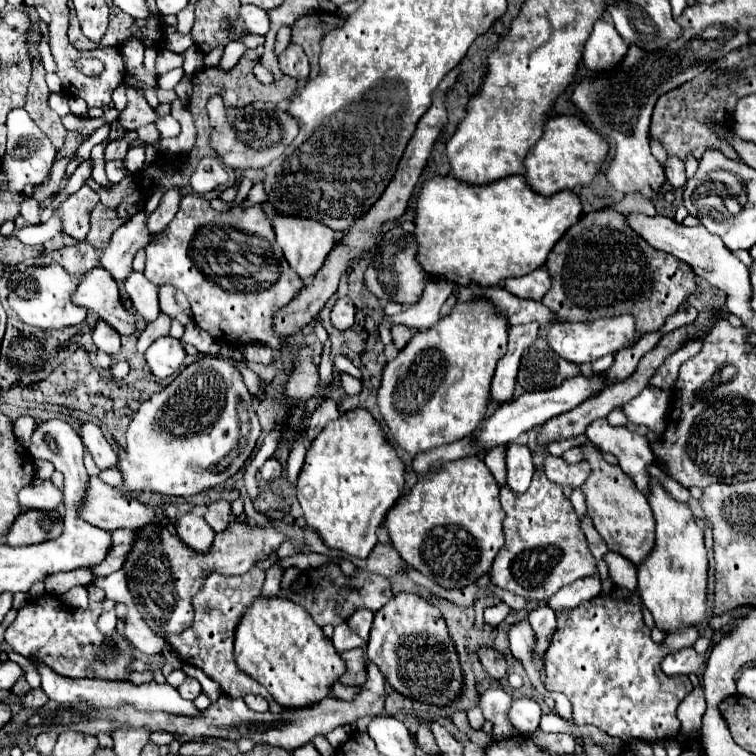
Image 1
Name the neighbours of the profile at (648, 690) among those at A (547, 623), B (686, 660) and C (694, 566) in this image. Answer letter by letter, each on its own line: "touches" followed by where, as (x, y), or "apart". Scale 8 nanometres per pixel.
A: touches (553, 632)
B: touches (665, 672)
C: touches (639, 598)

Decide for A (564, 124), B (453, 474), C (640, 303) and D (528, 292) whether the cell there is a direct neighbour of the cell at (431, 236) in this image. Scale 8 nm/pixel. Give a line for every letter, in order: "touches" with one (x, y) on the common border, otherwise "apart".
A: touches (540, 193)
B: apart
C: touches (561, 237)
D: touches (523, 275)

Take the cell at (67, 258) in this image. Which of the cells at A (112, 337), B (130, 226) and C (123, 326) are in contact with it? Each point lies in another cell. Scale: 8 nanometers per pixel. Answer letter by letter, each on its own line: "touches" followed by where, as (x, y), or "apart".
A: apart
B: touches (100, 257)
C: touches (91, 268)

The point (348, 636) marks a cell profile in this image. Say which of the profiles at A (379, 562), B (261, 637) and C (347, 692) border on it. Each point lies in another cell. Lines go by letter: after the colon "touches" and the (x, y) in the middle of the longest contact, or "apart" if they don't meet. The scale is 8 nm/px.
A: apart
B: touches (333, 646)
C: apart

